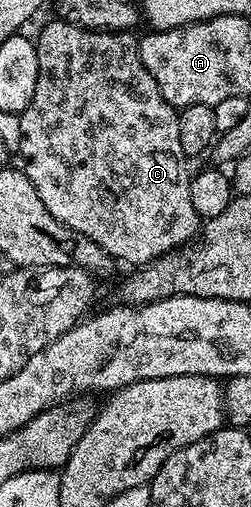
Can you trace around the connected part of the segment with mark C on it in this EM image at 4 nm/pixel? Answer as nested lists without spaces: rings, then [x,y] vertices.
[[[54,20],[37,37],[37,88],[33,88],[33,100],[19,115],[21,136],[17,153],[23,163],[21,169],[25,177],[37,188],[37,196],[41,196],[41,204],[53,212],[53,216],[63,226],[73,232],[93,240],[112,259],[120,258],[123,262],[132,262],[132,267],[138,268],[159,258],[162,254],[170,254],[180,246],[186,246],[200,233],[201,219],[193,212],[193,200],[189,200],[189,188],[192,175],[187,174],[189,159],[181,148],[179,139],[179,116],[176,107],[163,99],[153,76],[145,68],[139,55],[139,43],[136,35],[131,32],[116,32],[114,30],[87,30],[84,26],[75,26],[66,20]]]

